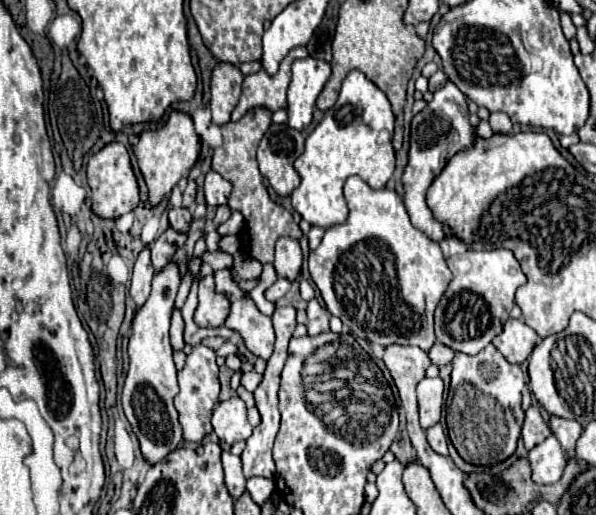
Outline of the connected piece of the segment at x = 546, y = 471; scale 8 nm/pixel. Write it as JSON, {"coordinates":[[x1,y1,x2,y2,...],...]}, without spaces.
{"coordinates":[[547,437,543,443,535,445,529,451,529,463,533,469,533,481,539,485,557,483,565,469,565,449,557,437]]}

